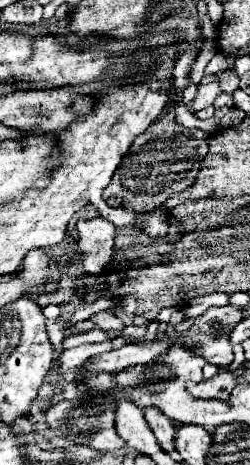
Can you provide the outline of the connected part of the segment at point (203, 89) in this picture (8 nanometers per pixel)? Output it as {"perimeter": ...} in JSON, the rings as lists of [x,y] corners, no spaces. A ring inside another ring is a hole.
{"perimeter":[[[207,75],[201,79],[201,83],[197,85],[197,95],[193,99],[193,105],[191,105],[191,111],[197,113],[201,111],[203,107],[209,107],[213,105],[213,101],[221,95],[221,87],[219,87],[219,81],[215,75]]]}

